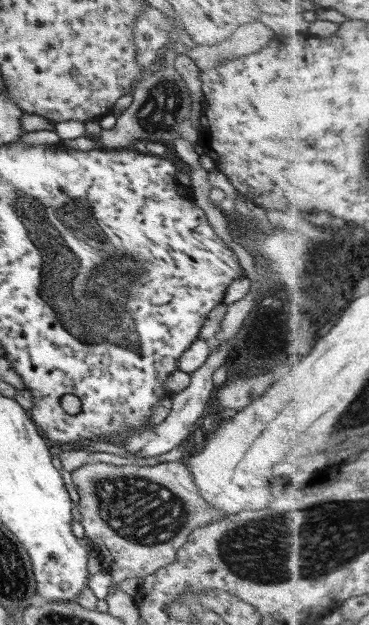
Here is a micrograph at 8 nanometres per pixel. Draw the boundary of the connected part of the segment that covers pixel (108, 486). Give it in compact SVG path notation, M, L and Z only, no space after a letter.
M92 460L72 471L71 477L80 495L77 507L82 515L84 535L94 544L100 565L103 570L110 572L114 584L131 577L144 579L158 569L172 564L194 529L225 517L220 509L210 507L201 497L192 473L183 460L159 462L153 466L116 466Z

